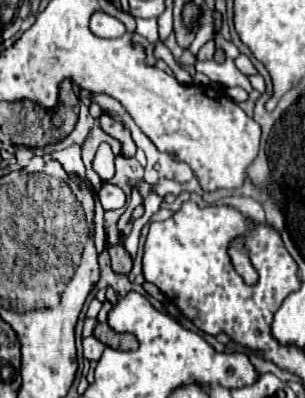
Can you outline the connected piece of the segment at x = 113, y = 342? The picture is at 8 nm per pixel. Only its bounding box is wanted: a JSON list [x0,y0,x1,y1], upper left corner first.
[92,323,124,349]

